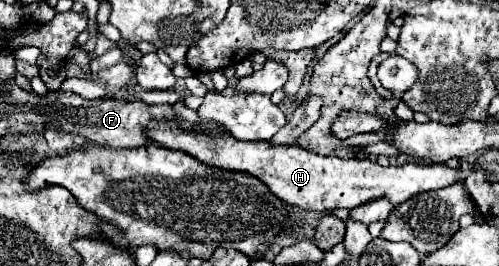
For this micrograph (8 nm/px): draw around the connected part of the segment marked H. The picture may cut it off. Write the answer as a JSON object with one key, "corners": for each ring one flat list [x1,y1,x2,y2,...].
{"corners":[[152,119,146,127,146,137,158,143,160,147,188,153,210,167,248,173,266,183,268,189,284,203,318,213,336,207,354,209,358,205,368,203,370,199,380,197,386,197,394,205,400,205,422,191,442,189,446,185,458,183,460,177,458,169,450,169,446,165,406,163,400,167,382,167,368,159,340,159,334,155,322,157,318,153,302,149,300,145,272,145,270,141,238,141,226,127,214,121,204,121,202,125,186,125,184,121,180,123]]}

